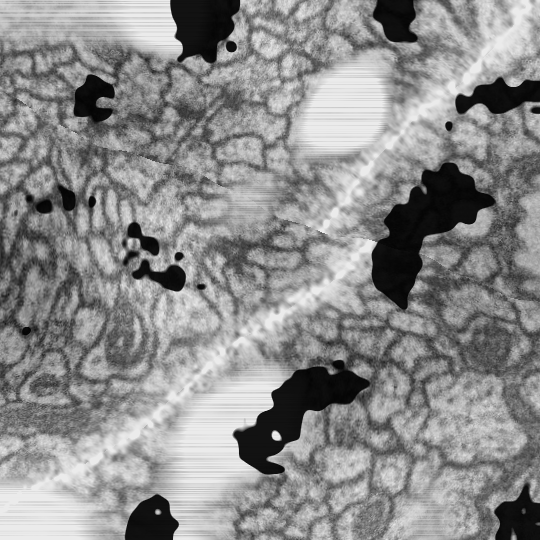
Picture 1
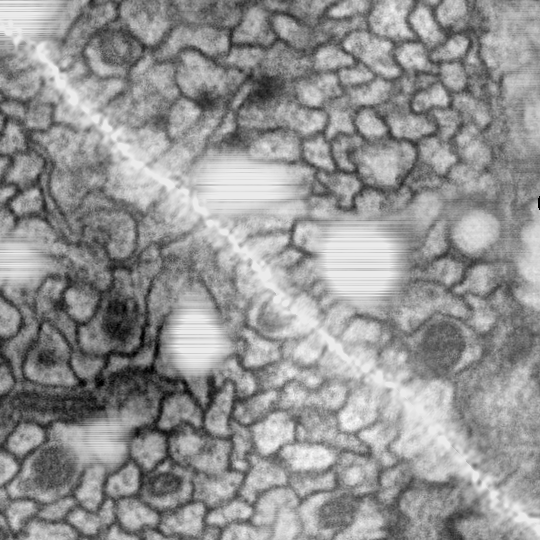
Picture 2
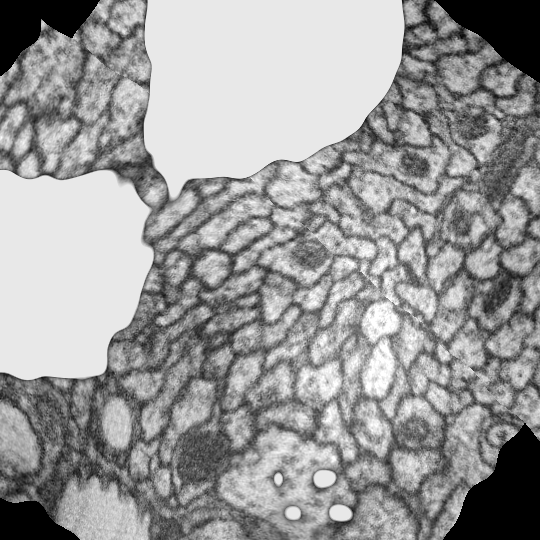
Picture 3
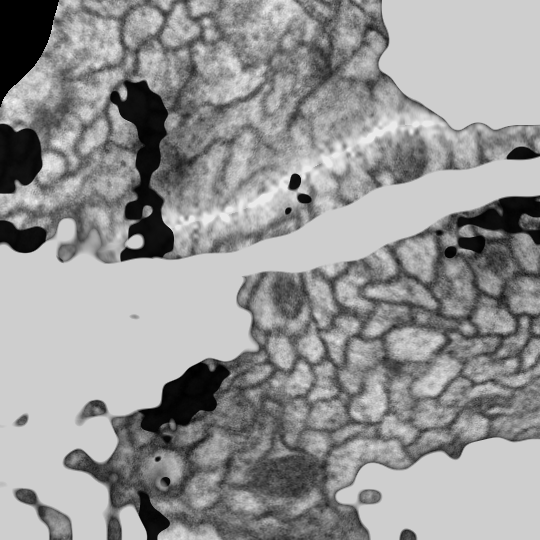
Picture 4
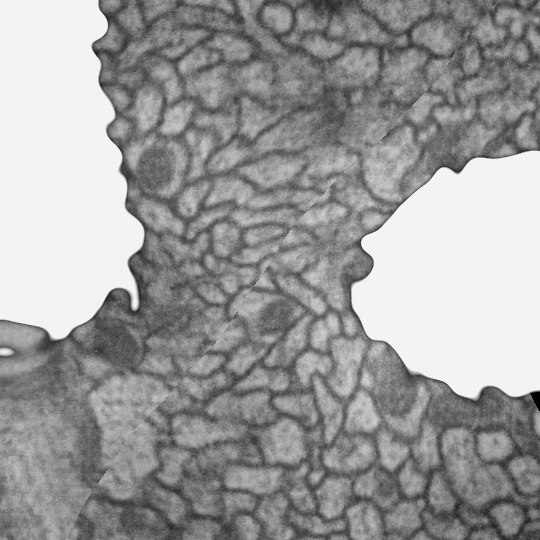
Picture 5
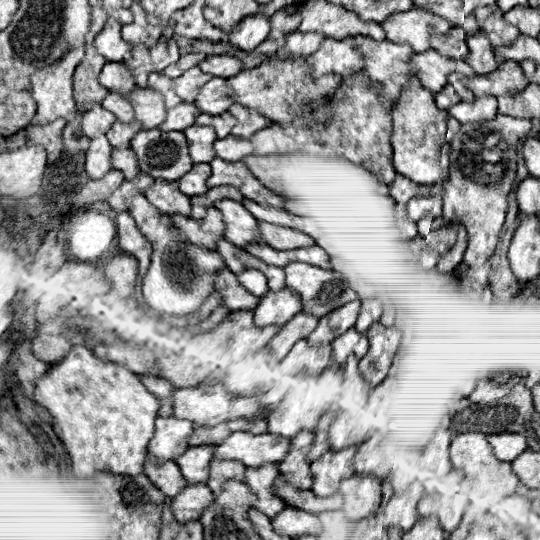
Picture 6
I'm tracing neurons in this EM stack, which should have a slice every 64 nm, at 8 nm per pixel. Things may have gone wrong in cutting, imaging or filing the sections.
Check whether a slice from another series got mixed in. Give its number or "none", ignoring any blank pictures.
none

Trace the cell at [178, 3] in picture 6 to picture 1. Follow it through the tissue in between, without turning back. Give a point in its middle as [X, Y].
[350, 7]

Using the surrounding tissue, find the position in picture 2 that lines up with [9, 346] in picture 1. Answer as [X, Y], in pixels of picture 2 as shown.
[3, 319]

